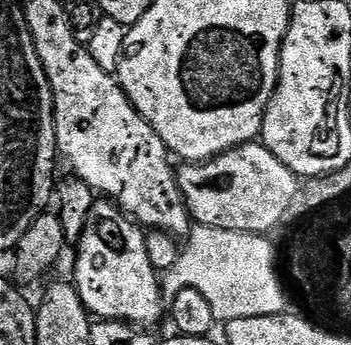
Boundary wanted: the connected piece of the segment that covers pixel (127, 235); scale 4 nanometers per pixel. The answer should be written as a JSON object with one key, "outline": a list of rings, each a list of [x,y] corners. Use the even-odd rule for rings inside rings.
{"outline":[[[108,200],[94,201],[87,224],[83,228],[83,236],[81,241],[76,243],[75,250],[77,250],[77,278],[75,277],[75,285],[79,296],[83,300],[85,309],[89,311],[90,315],[96,316],[101,320],[108,320],[111,322],[128,322],[136,324],[141,328],[153,328],[160,318],[163,318],[163,302],[161,306],[161,298],[163,299],[163,286],[159,281],[159,271],[151,264],[151,260],[147,260],[147,244],[145,243],[146,231],[142,229],[138,223],[134,222],[129,215],[124,214],[118,206]]]}

